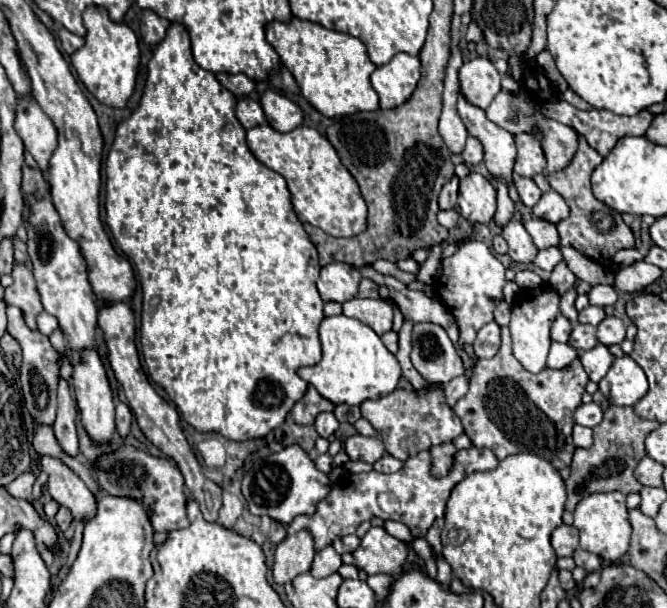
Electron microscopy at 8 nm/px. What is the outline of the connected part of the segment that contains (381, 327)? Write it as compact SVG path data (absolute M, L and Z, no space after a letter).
M350 299L344 305L344 315L354 317L368 327L372 327L378 335L392 329L392 307L384 299Z

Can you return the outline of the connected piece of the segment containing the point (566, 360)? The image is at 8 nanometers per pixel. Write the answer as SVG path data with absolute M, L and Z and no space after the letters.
M554 341L548 353L548 367L550 369L564 369L566 365L570 365L574 359L578 359L578 351L568 345L568 343L558 343Z

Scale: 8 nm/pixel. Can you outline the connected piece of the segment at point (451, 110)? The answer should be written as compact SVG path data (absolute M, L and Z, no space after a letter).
M452 17L452 27L450 27L450 59L446 65L446 77L444 77L444 107L440 115L440 135L448 147L450 153L462 153L468 131L456 111L456 97L458 97L458 69L462 67L462 53L460 53L460 17Z

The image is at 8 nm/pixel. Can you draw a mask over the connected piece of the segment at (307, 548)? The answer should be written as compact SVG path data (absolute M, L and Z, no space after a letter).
M302 529L294 535L288 535L276 547L274 565L272 565L274 581L284 585L284 583L290 583L296 575L310 571L314 555L316 555L316 551L314 551L312 535L308 531Z

